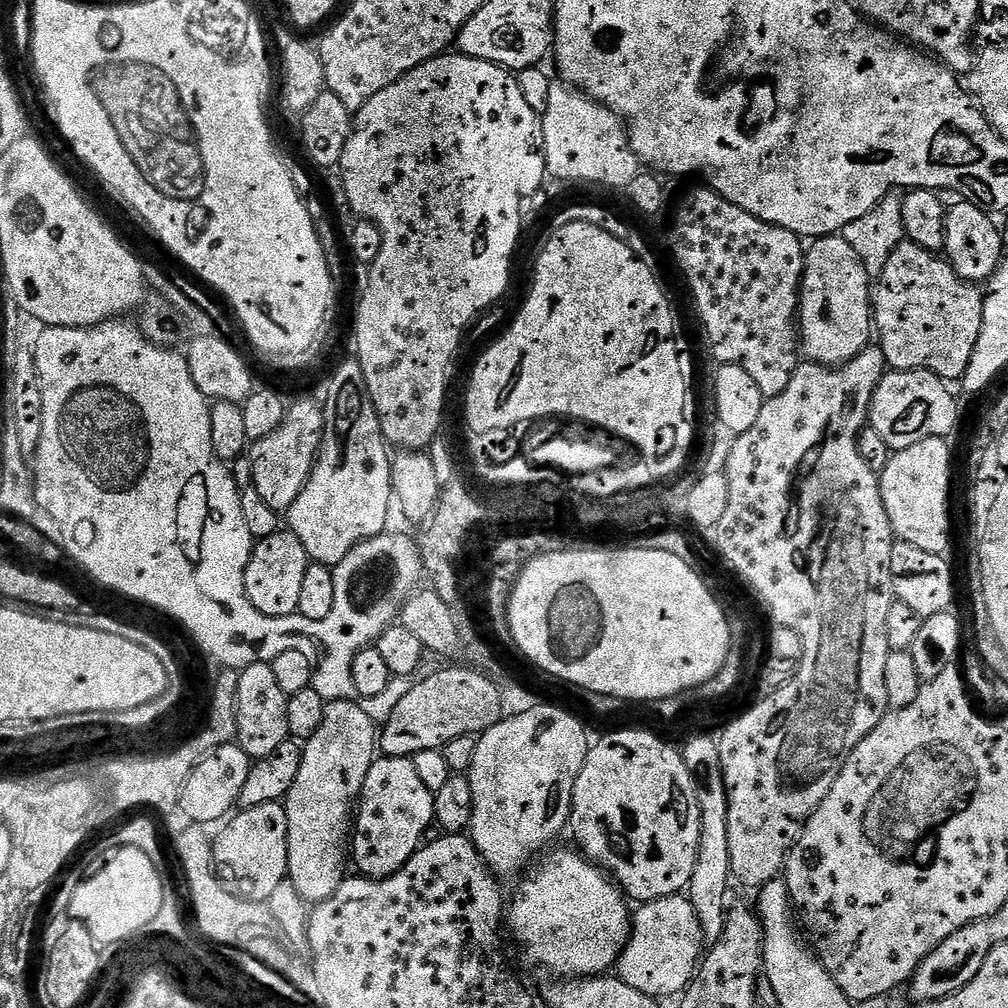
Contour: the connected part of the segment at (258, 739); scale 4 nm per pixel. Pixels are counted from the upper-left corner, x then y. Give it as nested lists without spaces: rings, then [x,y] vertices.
[[[251,664],[239,673],[234,699],[238,702],[238,726],[234,730],[235,743],[252,760],[266,758],[277,746],[282,746],[290,738],[286,706],[289,696],[278,686],[271,664]]]

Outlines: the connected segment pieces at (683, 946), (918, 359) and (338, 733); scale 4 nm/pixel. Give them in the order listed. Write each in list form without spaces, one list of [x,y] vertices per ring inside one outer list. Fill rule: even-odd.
[[[684,894],[650,900],[637,908],[628,944],[618,961],[620,980],[653,998],[679,997],[696,975],[706,948],[698,914],[694,914],[694,906]]]
[[[901,242],[892,251],[874,284],[874,332],[878,337],[878,346],[884,352],[887,367],[897,372],[924,368],[945,382],[959,381],[970,366],[974,346],[978,346],[983,313],[984,292],[977,285],[962,279],[943,255],[927,252],[922,246],[911,242]]]
[[[355,699],[330,700],[325,703],[322,726],[303,745],[302,766],[294,786],[290,786],[283,801],[288,819],[288,879],[294,890],[309,902],[330,898],[334,890],[346,879],[344,863],[350,860],[350,825],[354,820],[354,805],[357,803],[366,774],[372,761],[378,756],[378,724],[368,717],[368,712]]]

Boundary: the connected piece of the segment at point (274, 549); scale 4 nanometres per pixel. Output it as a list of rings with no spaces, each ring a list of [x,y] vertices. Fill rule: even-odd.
[[[281,530],[264,540],[256,540],[244,575],[244,585],[250,602],[267,616],[293,615],[309,563],[306,546],[298,542],[293,532]]]

